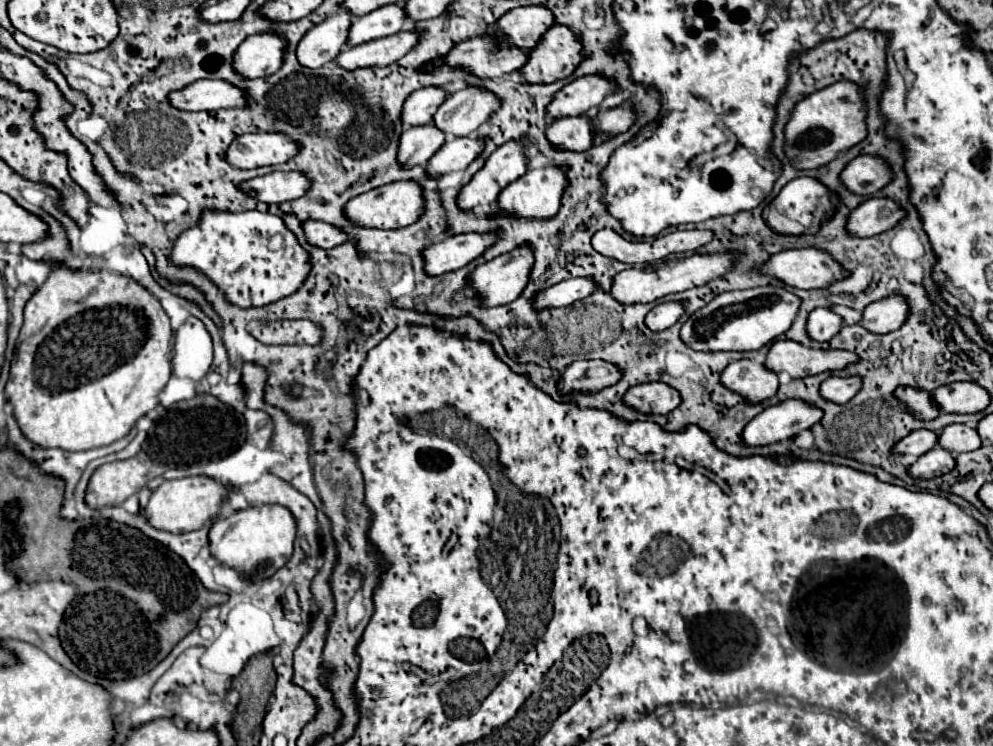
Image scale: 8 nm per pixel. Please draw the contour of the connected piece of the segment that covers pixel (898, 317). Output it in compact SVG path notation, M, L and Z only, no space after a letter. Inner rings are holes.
M891 294L879 302L869 304L863 310L861 324L875 334L887 334L899 330L907 320L907 314L911 314L911 308L907 306L907 302L903 302L903 296Z

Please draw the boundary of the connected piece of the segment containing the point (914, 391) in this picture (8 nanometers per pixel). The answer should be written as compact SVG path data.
M899 386L895 390L895 396L917 416L923 420L933 420L941 414L939 406L935 406L935 402L931 402L931 392L927 390L919 390L913 386Z

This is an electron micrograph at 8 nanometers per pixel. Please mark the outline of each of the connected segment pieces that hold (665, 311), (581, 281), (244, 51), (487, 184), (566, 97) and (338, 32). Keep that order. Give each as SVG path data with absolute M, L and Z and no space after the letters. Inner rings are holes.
M685 300L663 302L663 304L657 304L657 306L645 316L645 324L647 324L651 330L665 330L665 328L673 326L683 314L685 314Z
M569 278L563 280L535 296L533 306L535 308L557 308L557 306L569 306L577 300L583 300L591 296L599 286L591 282L591 278Z
M275 32L249 36L235 52L233 66L245 78L271 76L283 66L287 40Z
M517 138L517 140L509 140L509 142L505 142L503 146L499 146L499 150L495 150L495 152L489 156L489 160L485 162L485 166L483 166L483 168L473 176L473 180L461 190L461 194L459 194L459 198L457 198L459 206L461 206L463 210L473 210L473 208L477 208L477 206L489 206L493 200L497 200L499 192L501 192L507 184L511 184L513 180L517 180L519 176L523 176L523 174L527 172L529 162L531 162L531 158L529 158L529 154L527 154L529 144L533 144L529 138Z
M599 74L575 78L571 84L567 84L555 94L555 100L547 106L547 110L553 118L581 116L589 108L599 106L615 90L617 82L613 78L599 78Z
M339 10L313 26L297 46L297 58L307 68L319 68L333 60L347 44L347 30L351 30L351 14Z

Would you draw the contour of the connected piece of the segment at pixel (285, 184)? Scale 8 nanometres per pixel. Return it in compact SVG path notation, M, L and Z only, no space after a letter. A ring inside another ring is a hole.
M297 170L271 172L271 174L265 174L241 184L241 188L253 194L261 202L279 204L279 202L295 200L307 194L307 190L311 190L311 178L307 178L307 174L297 172Z

